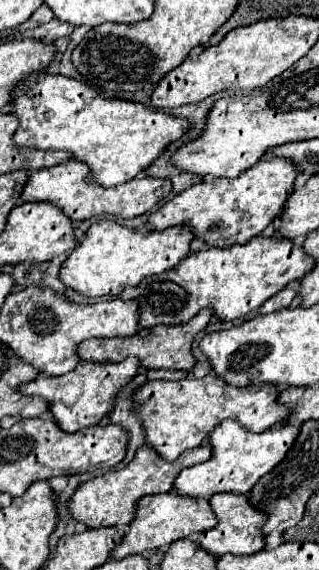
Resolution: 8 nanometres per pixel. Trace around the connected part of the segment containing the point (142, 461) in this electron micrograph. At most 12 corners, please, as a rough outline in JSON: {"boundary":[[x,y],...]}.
{"boundary":[[149,446],[107,476],[83,482],[69,512],[87,528],[133,520],[137,498],[173,488],[209,446],[165,462]]}

